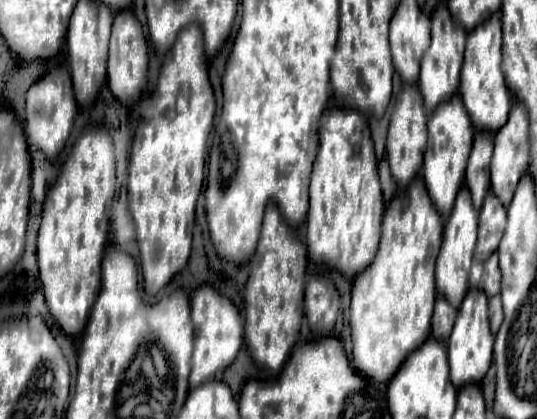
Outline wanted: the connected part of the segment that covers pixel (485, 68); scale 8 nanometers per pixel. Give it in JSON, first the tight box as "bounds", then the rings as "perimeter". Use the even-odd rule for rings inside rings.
{"bounds":[460,16,512,136],"perimeter":[[[492,16],[484,26],[476,26],[468,34],[466,56],[460,76],[460,98],[466,106],[472,126],[476,132],[486,132],[490,136],[496,136],[496,132],[508,122],[508,112],[512,106],[512,96],[504,86],[504,76],[500,70],[500,46],[502,46],[500,20],[498,16]]]}

